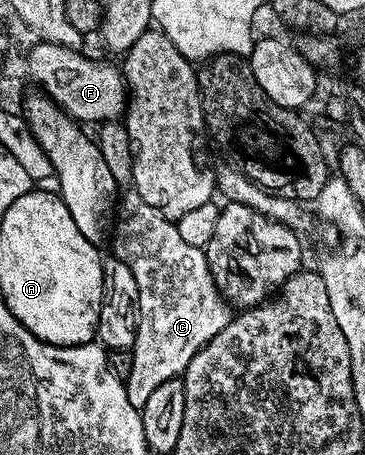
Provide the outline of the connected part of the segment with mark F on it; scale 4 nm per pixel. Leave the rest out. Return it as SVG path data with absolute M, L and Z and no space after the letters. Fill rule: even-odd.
M40 41L27 50L28 73L41 85L43 92L51 97L69 117L77 122L117 120L126 109L126 86L124 74L119 68L107 65L107 60L92 61L80 51L67 49Z

